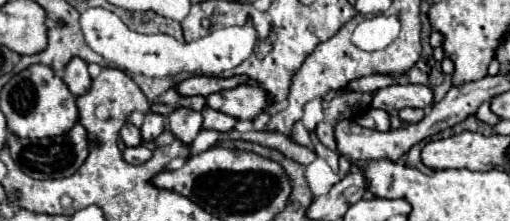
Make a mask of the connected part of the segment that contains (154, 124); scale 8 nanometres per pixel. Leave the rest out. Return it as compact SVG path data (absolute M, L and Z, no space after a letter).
M147 113L145 115L145 121L141 125L141 137L145 143L149 141L155 141L161 133L163 133L163 115L157 115L157 113Z

